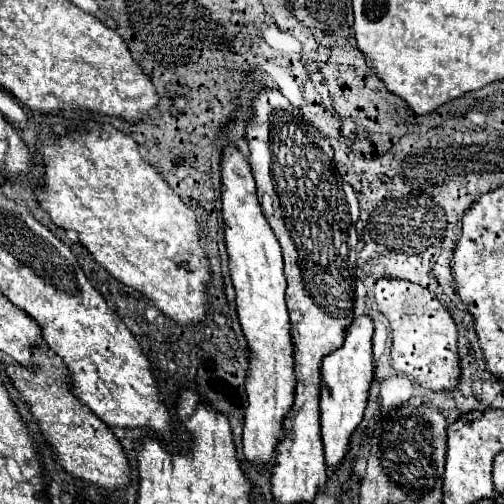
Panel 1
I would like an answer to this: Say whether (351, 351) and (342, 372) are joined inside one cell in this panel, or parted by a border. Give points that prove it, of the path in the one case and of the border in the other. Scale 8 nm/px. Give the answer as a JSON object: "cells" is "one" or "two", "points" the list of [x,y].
{"cells":"one","points":[[345,361]]}

